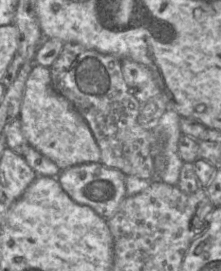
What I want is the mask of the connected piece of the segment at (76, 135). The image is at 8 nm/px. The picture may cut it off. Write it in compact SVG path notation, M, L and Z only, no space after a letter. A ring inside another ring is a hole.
M34 64L26 81L19 117L29 146L52 160L60 170L101 161L100 149L85 119L56 91L50 69Z

